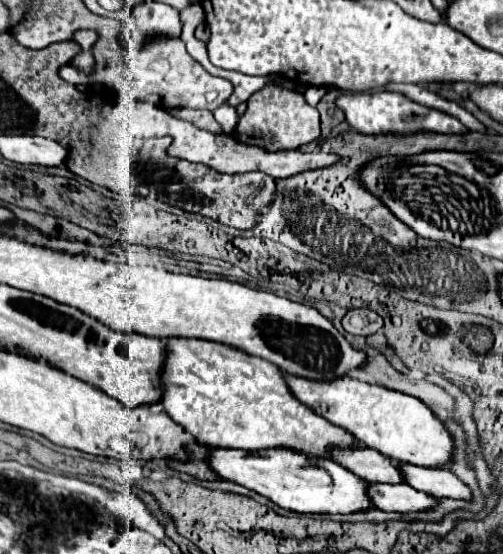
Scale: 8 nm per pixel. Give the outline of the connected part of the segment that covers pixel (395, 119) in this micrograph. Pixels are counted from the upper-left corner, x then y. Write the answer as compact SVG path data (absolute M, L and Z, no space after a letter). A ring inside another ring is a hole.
M375 91L375 93L355 93L339 95L337 105L345 111L349 125L361 133L413 133L413 131L437 131L437 133L465 133L467 129L447 113L423 107L405 99L399 93Z

